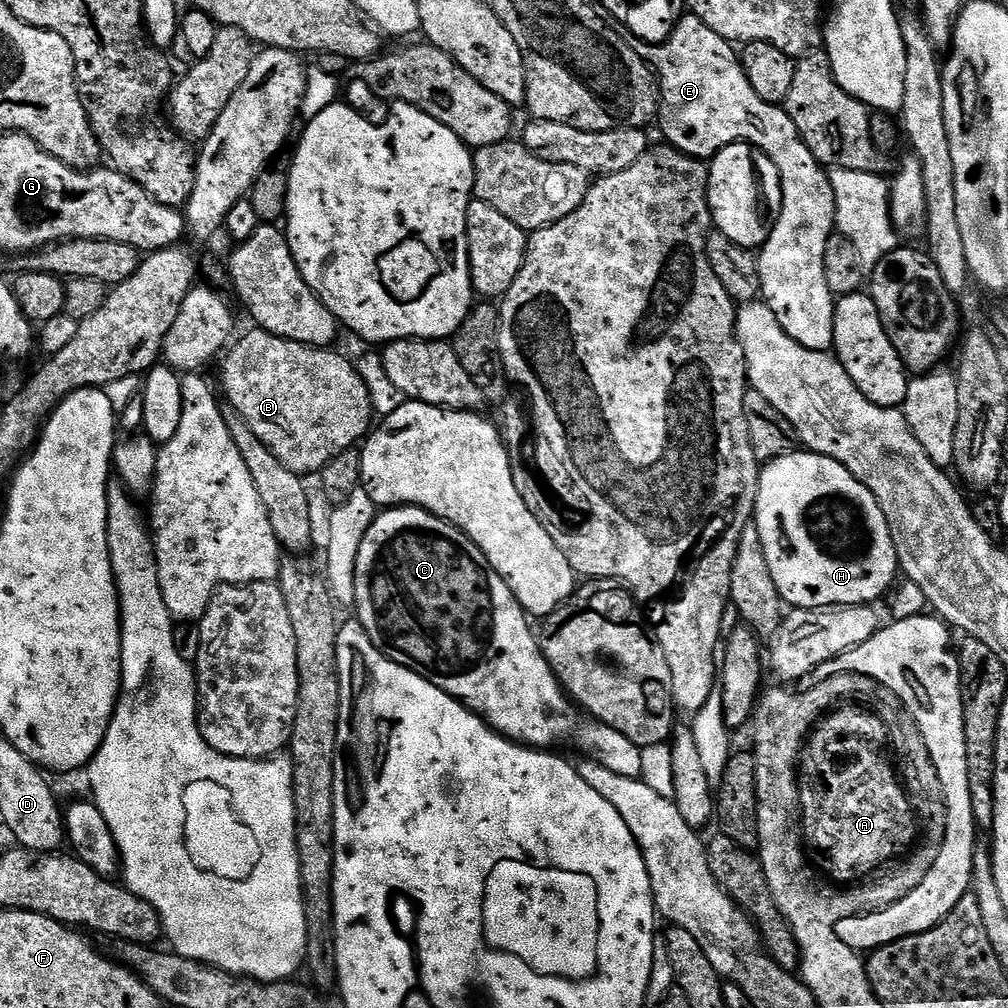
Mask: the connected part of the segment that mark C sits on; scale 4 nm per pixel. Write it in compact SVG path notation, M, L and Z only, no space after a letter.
M407 506L386 508L376 515L361 542L361 549L358 550L354 612L356 612L355 619L364 627L366 634L374 642L374 646L379 648L384 655L389 656L394 662L414 668L417 672L427 676L442 691L450 693L465 708L475 712L485 724L495 728L501 736L507 736L525 746L541 750L551 749L553 747L551 744L560 744L563 740L573 740L584 751L584 754L597 760L602 766L606 766L606 770L614 770L614 774L618 774L622 778L634 780L645 775L643 773L645 753L634 742L630 742L630 738L626 738L626 734L622 734L606 724L601 724L599 720L593 719L588 714L582 714L581 709L570 699L562 681L553 672L548 660L542 654L537 633L534 628L532 632L531 626L528 625L529 617L526 615L524 607L514 598L510 586L506 586L504 579L493 570L486 554L482 554L482 550L478 550L478 546L474 546L470 537L462 530L455 528L450 522L421 508Z

